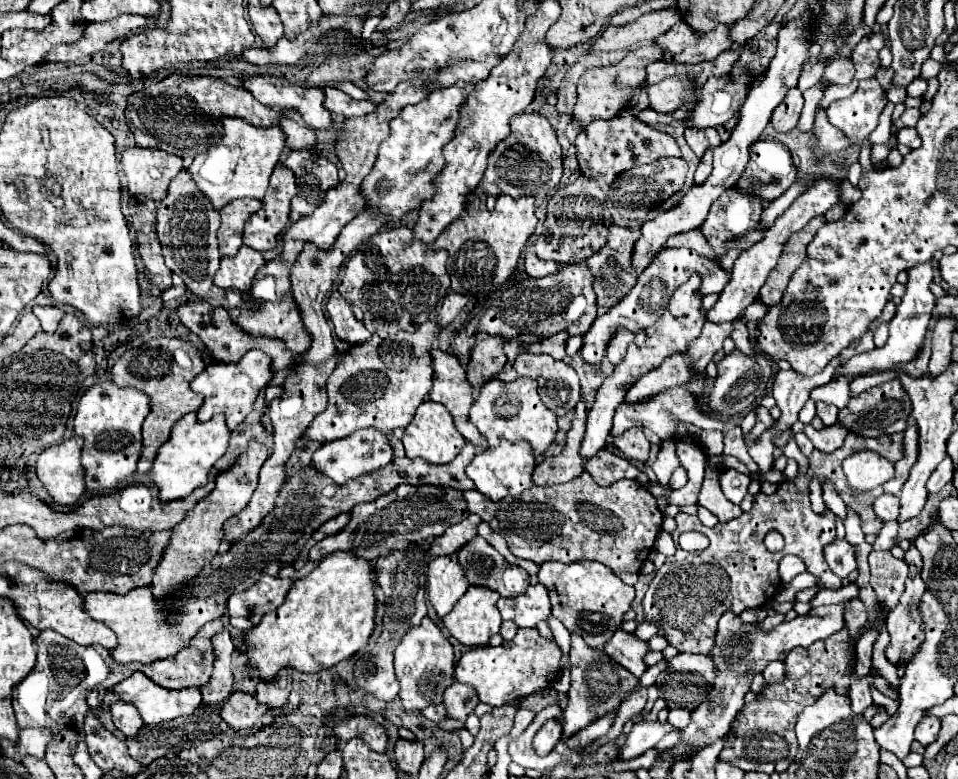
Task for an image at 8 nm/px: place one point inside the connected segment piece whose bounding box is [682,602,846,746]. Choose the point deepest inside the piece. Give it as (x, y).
(741, 650)

